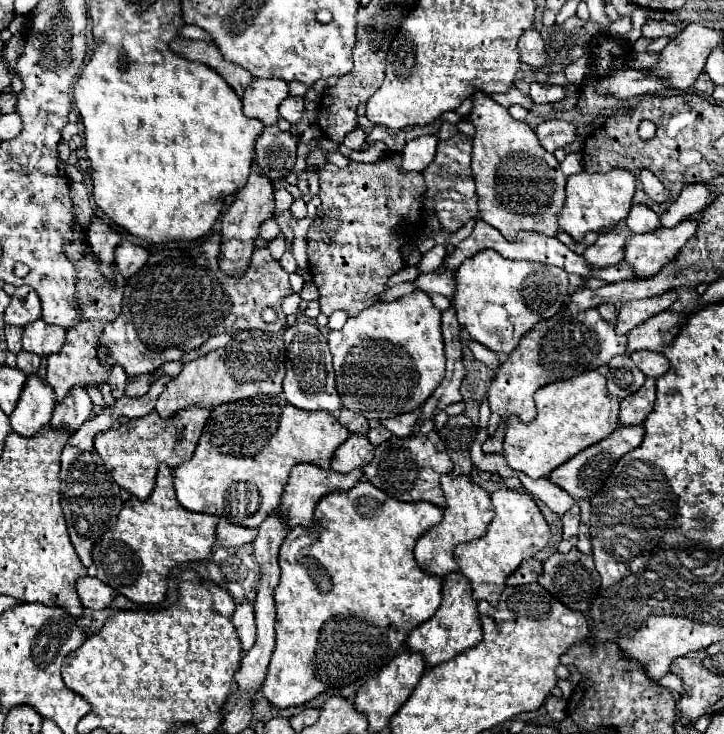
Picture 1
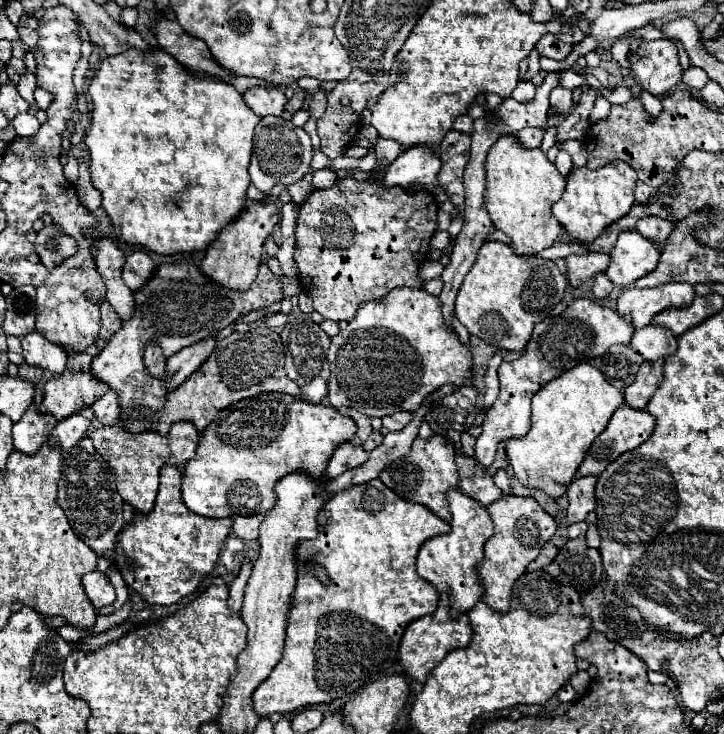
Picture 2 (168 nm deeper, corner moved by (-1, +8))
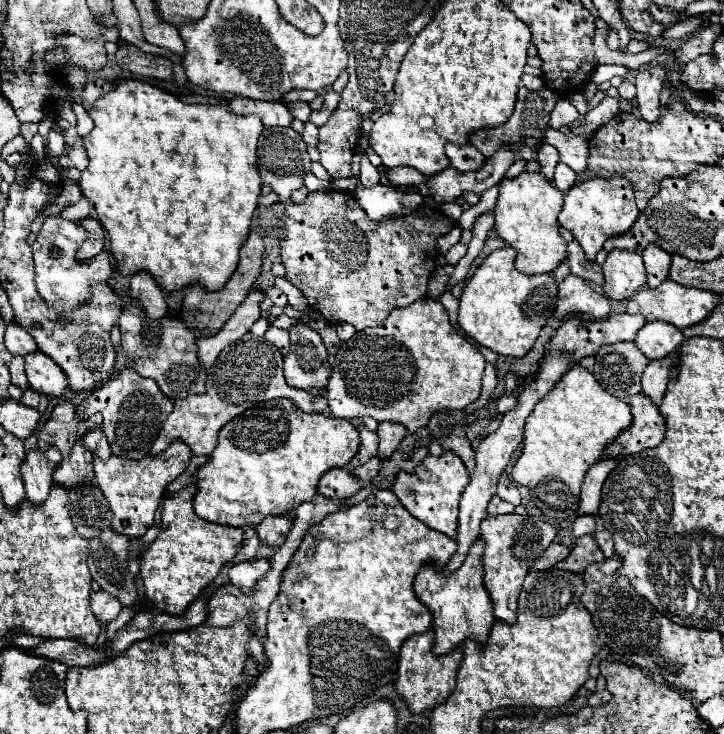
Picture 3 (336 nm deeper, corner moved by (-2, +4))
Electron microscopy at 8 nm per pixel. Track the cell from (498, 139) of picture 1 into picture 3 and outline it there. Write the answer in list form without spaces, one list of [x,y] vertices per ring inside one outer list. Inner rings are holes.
[[[522,171],[518,177],[502,179],[498,183],[500,195],[494,207],[494,219],[496,219],[496,233],[516,249],[516,267],[518,271],[524,271],[526,275],[536,273],[552,273],[560,261],[566,259],[566,241],[560,235],[558,227],[558,213],[562,209],[564,193],[554,187],[552,181],[548,181],[540,171]]]

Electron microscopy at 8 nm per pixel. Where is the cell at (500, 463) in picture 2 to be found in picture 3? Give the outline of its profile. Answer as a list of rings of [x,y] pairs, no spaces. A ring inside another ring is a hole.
[[[502,473],[502,475],[500,475],[498,491],[496,491],[496,493],[498,493],[498,497],[500,497],[500,499],[510,501],[510,503],[514,503],[514,505],[520,505],[520,501],[522,501],[518,487],[508,479],[508,475],[506,475],[506,473]]]

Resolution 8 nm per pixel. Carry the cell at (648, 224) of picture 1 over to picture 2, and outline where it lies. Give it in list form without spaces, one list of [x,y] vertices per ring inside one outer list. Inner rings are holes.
[[[647,217],[647,219],[641,219],[641,221],[637,223],[637,231],[639,231],[645,239],[653,241],[659,251],[663,251],[663,245],[665,245],[669,233],[673,231],[673,227],[671,227],[671,223],[667,223],[665,219]]]

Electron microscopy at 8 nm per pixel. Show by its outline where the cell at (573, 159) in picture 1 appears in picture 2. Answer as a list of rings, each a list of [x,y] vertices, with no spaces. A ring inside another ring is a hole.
[[[560,151],[555,160],[555,167],[563,177],[567,177],[573,169],[573,163],[570,155],[565,151]]]

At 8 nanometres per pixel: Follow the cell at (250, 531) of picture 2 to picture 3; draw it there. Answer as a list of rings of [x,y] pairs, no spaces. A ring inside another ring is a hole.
[[[276,515],[276,517],[266,517],[254,529],[256,529],[260,541],[264,541],[270,547],[280,547],[286,541],[290,527],[292,527],[292,517],[288,519],[284,515]]]

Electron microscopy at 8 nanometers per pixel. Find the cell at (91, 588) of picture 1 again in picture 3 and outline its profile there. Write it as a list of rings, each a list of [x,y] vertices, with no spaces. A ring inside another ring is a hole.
[[[102,589],[90,593],[90,607],[98,621],[112,621],[122,611],[122,603],[114,595]]]

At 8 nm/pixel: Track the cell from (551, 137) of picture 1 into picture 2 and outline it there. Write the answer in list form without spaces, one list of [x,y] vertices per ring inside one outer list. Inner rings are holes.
[[[527,127],[527,129],[521,129],[515,133],[517,137],[517,143],[525,149],[535,149],[541,145],[541,137],[543,137],[543,131],[541,129],[535,129],[535,127]]]

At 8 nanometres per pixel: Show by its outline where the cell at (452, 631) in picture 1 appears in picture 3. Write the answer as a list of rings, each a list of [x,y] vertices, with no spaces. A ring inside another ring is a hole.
[[[432,627],[420,635],[412,635],[404,641],[400,651],[400,663],[398,663],[398,679],[396,679],[396,691],[408,701],[410,711],[422,713],[426,709],[432,709],[440,703],[440,699],[446,699],[456,683],[458,667],[464,659],[462,647],[456,647],[454,651],[446,655],[436,655],[432,651],[434,647],[434,631]]]

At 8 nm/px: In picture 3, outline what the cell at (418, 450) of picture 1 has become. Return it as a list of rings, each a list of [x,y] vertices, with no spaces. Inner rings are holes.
[[[444,451],[440,457],[428,455],[428,459],[424,459],[424,463],[416,469],[416,475],[400,475],[400,479],[396,479],[396,487],[392,487],[392,491],[416,519],[420,519],[424,525],[428,525],[436,531],[442,531],[444,535],[448,535],[452,539],[456,539],[458,503],[460,503],[460,495],[466,489],[468,481],[470,481],[470,475],[468,475],[464,463],[452,451]]]

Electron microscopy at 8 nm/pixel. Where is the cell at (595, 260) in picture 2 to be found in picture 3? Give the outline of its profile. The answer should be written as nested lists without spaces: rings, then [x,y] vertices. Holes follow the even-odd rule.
[[[568,275],[558,285],[558,303],[554,315],[564,319],[572,313],[588,313],[594,319],[606,319],[610,313],[610,299],[594,293],[584,279]]]

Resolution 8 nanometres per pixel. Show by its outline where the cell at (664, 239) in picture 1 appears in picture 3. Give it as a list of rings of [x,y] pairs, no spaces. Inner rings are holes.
[[[614,249],[602,265],[602,271],[604,293],[610,299],[628,299],[646,285],[646,269],[640,253]]]

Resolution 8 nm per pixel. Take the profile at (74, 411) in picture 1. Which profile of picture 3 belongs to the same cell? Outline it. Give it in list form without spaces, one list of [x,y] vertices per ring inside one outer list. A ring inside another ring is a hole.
[[[76,439],[76,447],[72,447],[72,453],[68,453],[68,457],[64,457],[56,467],[54,483],[76,487],[80,483],[88,483],[92,477],[92,453],[88,451],[88,447],[84,447],[82,439]]]

